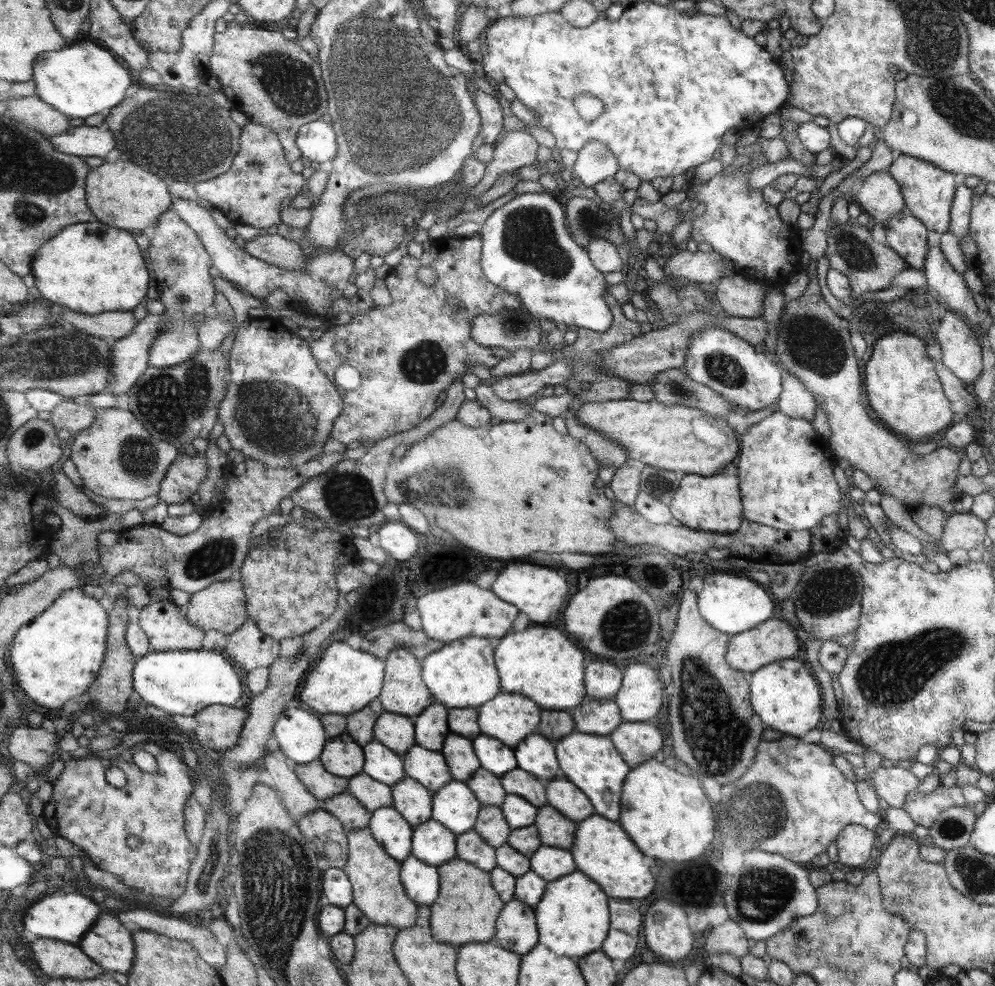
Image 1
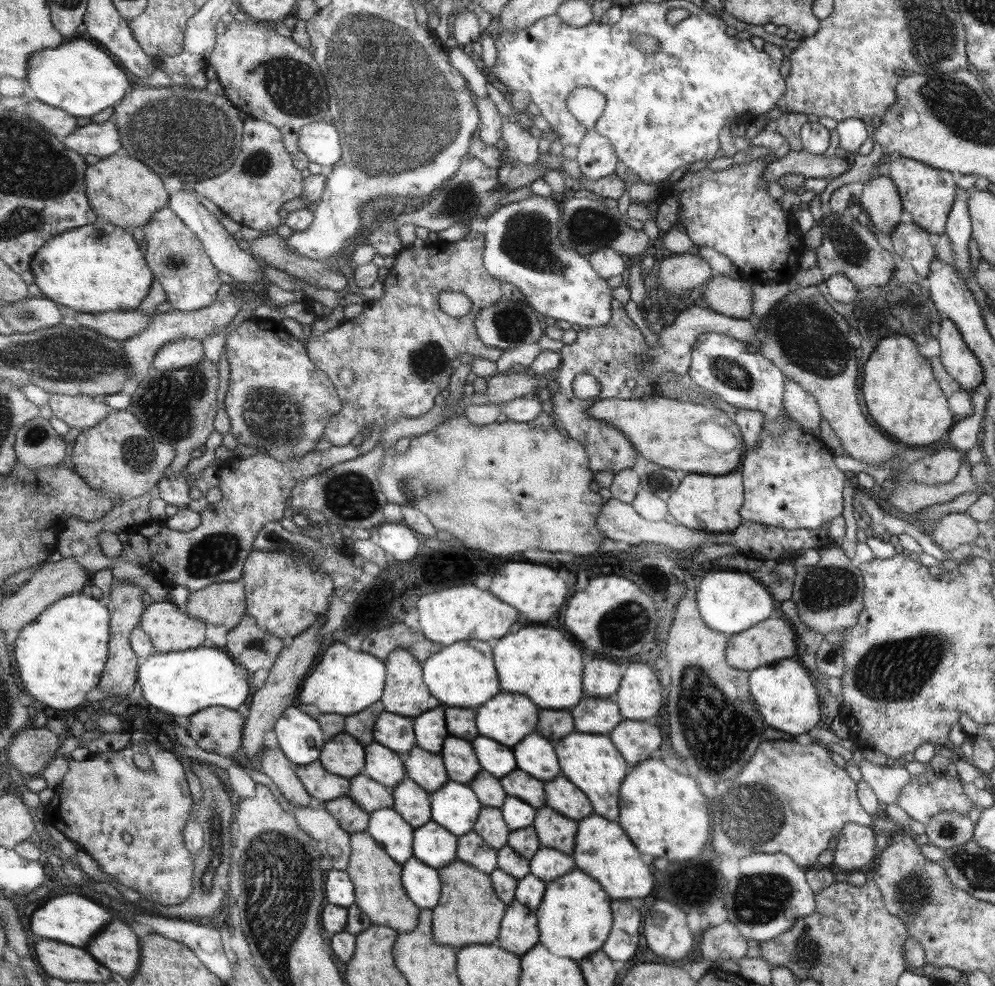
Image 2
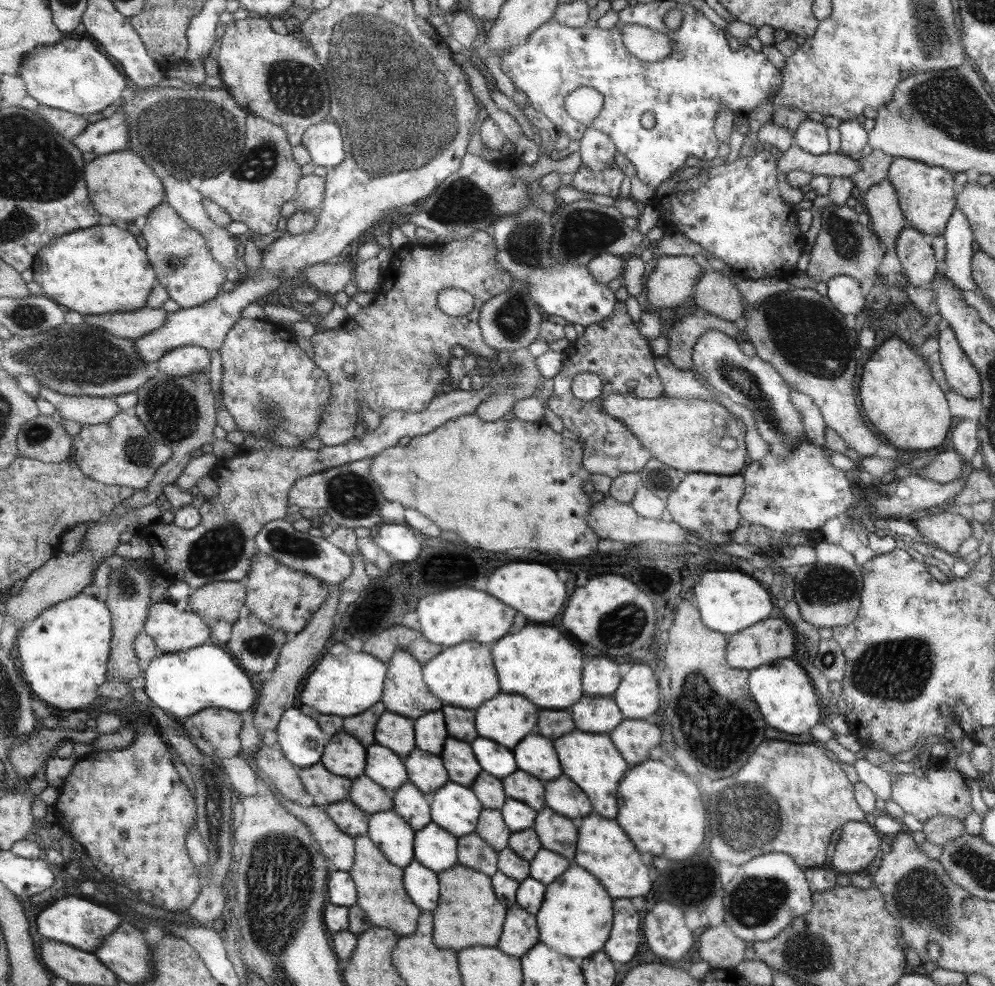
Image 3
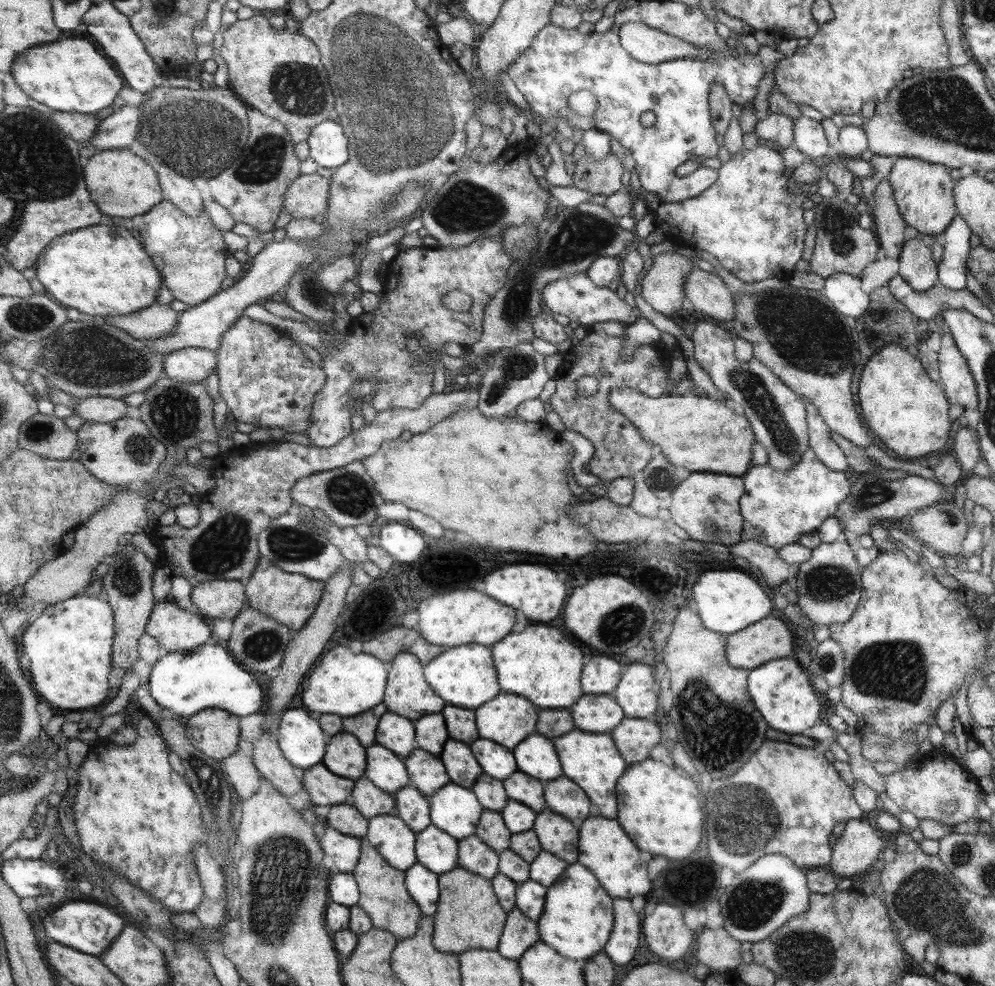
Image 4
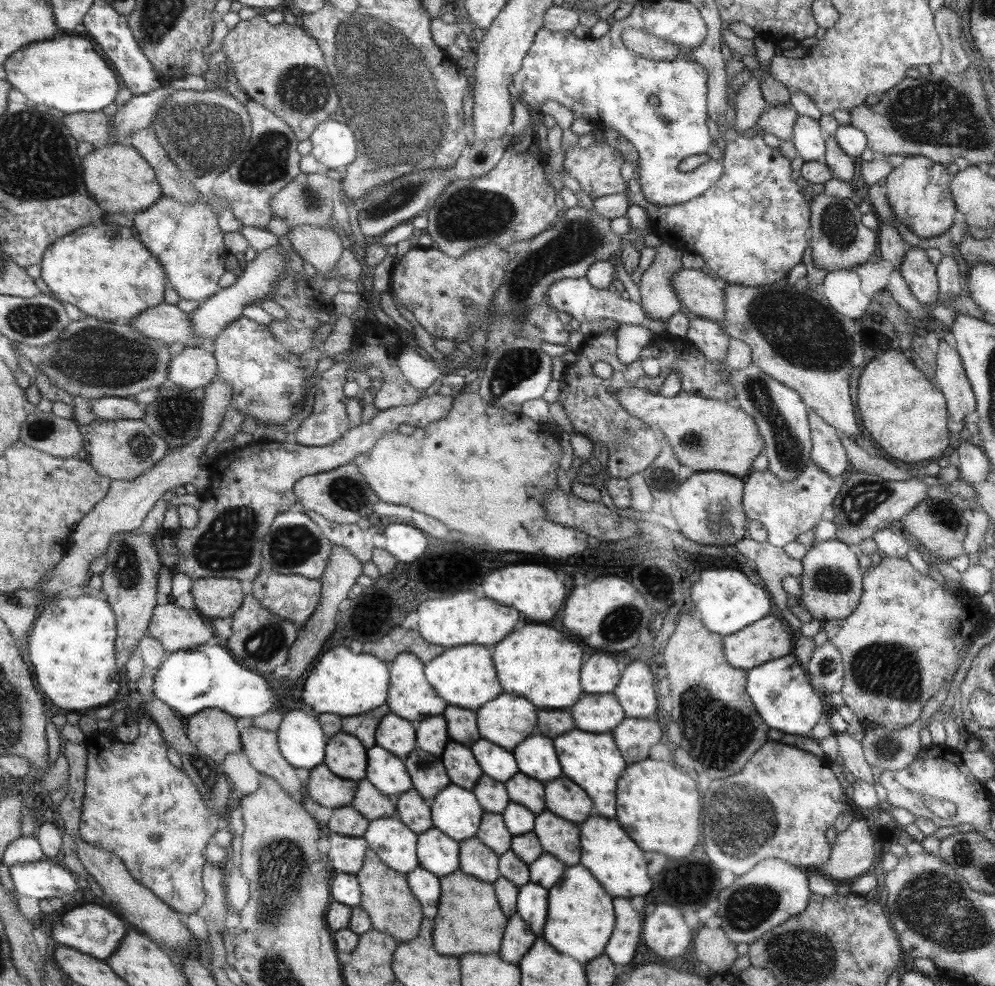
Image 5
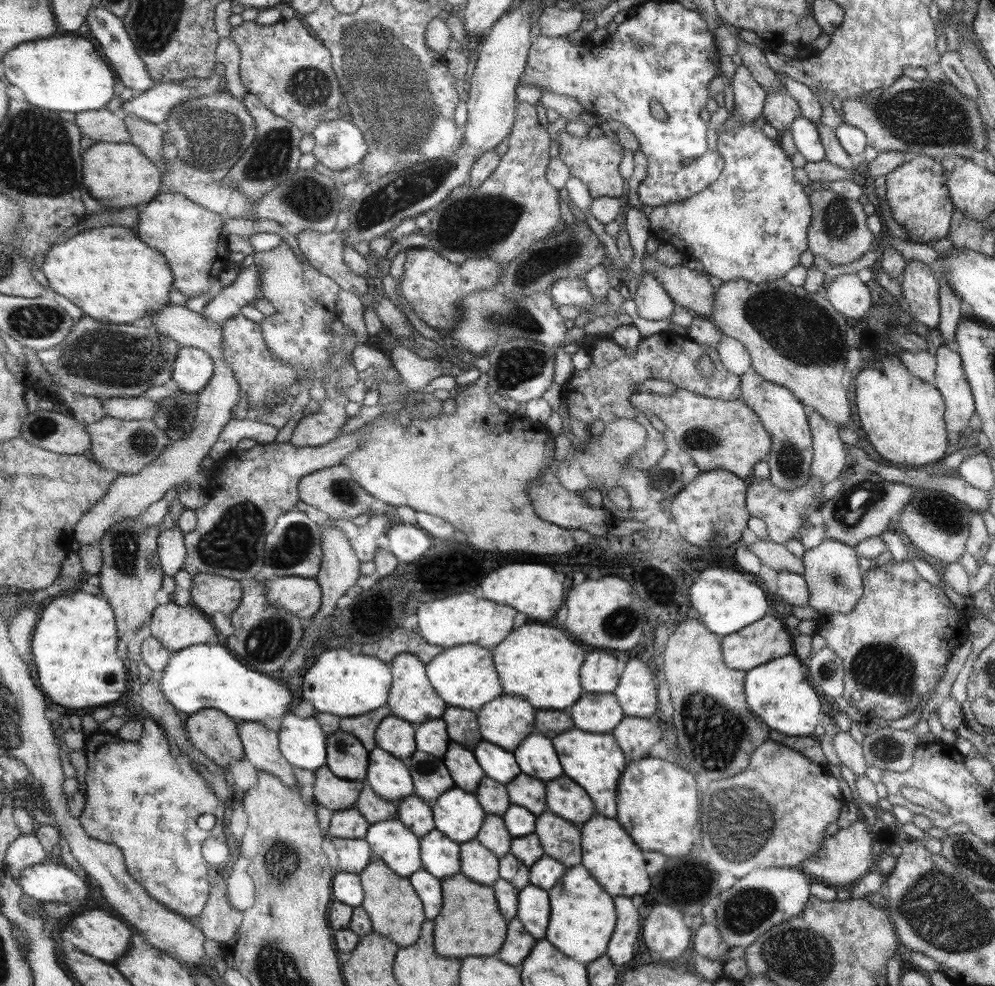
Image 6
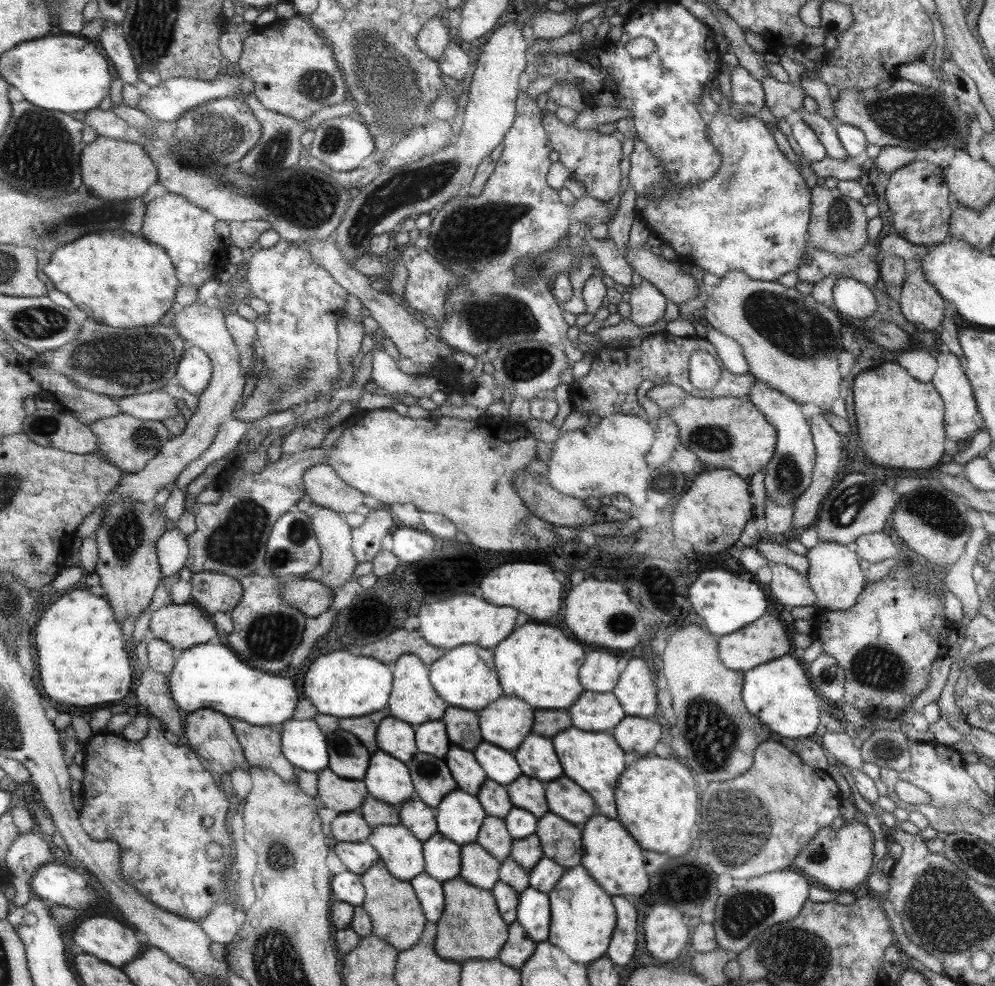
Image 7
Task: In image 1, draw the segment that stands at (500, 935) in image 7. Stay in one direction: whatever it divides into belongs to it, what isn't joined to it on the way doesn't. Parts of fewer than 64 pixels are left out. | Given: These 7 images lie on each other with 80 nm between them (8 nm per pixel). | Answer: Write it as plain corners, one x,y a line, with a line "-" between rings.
457,857
437,867
442,889
437,902
434,902
435,906
431,906
435,938
454,948
465,943
493,941
495,920
503,908
503,902
491,886
490,874

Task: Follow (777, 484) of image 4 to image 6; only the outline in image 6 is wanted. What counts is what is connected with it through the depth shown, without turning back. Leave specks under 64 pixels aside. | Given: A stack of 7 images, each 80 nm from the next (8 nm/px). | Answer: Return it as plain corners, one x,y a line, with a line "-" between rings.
813,475
811,478
807,478
805,486
790,491
771,486
771,482
767,478
764,480
752,478
749,482
751,484
746,488
746,509
750,511
751,516
763,520
768,533
767,538
775,544
784,545
795,532
806,529
808,520
804,522
804,516
808,517
811,512
821,508
824,502
819,480

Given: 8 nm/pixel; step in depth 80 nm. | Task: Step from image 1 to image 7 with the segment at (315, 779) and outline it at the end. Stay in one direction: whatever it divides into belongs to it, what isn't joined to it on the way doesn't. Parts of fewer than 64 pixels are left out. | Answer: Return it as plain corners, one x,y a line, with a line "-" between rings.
327,767
318,773
318,796
324,806
339,813
359,811
369,794
365,780
341,778

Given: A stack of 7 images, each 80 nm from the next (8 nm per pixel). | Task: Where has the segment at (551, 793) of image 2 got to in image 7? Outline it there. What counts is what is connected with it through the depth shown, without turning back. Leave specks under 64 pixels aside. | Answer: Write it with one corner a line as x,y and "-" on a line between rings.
566,776
547,784
546,800
546,805
551,806
549,811
558,818
565,819
566,822
581,824
595,812
591,796
585,794

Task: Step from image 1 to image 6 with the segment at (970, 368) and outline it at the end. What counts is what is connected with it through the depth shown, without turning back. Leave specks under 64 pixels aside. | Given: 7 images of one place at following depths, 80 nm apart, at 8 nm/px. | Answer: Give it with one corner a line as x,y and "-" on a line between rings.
941,343
935,353
936,367
934,370
934,386
942,391
944,401
946,402
946,425
947,432
959,432
967,426
967,418
973,416
973,399
967,386
965,371
962,369
961,356
948,350

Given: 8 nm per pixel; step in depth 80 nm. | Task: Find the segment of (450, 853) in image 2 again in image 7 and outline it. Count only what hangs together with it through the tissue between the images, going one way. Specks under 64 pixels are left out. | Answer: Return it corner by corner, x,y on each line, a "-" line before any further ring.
437,832
424,842
426,873
441,882
450,881
461,872
461,847

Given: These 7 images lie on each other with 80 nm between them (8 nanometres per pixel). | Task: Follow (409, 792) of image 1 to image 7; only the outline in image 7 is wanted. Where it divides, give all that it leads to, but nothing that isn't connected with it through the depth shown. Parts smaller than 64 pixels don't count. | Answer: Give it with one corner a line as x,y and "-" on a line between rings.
417,796
399,807
402,824
423,842
438,832
438,812

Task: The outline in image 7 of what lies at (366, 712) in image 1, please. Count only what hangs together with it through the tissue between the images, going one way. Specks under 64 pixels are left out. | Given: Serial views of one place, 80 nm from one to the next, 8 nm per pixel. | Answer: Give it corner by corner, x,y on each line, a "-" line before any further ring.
387,707
367,716
359,718
341,718
340,726
343,730
355,734
362,744
372,753
379,752
377,735
379,727
385,718
391,715
391,710

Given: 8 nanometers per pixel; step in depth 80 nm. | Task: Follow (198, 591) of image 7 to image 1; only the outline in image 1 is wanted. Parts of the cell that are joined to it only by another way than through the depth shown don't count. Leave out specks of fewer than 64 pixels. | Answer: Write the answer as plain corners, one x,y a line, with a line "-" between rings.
226,580
215,582
205,590
200,590
192,595
187,617
191,623
201,630
209,632
218,630
223,634
233,634
237,632
249,619
248,600
246,589
241,580

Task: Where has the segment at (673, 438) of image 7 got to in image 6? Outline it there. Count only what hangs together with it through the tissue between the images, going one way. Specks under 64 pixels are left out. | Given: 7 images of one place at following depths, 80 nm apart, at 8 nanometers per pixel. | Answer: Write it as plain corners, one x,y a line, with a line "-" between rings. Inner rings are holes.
670,330
642,338
637,351
625,354
616,346
608,336
600,336
586,348
590,364
583,370
574,370
571,376
560,388
561,401
564,401
568,418
581,422
588,429
595,420
603,422
603,426
611,424
618,418
629,418
638,422
645,430
645,442
641,449
630,454
628,466
635,470
651,468
666,452
666,442
649,423
648,417
635,410
629,401
629,395
639,389
639,382
643,378
658,378
665,382
673,383
677,389
691,391
692,393
717,398
731,402
740,398
740,382
737,375
725,370
721,364
718,352
709,347
685,339
-
701,356
711,359
713,370
706,380
696,371
697,359

